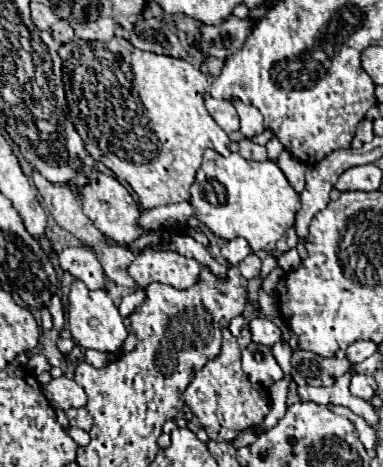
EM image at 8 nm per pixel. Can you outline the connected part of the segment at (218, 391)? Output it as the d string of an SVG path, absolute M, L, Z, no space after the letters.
M223 330L223 346L221 354L209 360L191 380L185 394L185 404L193 410L193 414L203 424L205 432L211 440L223 442L233 440L241 430L257 426L269 414L269 398L263 386L251 384L249 378L241 370L241 348L235 336L229 330Z

